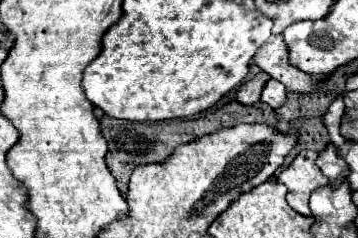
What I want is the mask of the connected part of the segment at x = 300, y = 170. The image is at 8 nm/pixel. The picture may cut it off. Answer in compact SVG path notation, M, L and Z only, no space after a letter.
M303 150L295 156L295 160L283 172L277 174L277 182L285 184L289 190L287 194L289 206L303 216L311 216L309 212L311 192L319 186L325 186L327 182L327 178L315 166L315 158L317 158L317 152Z

